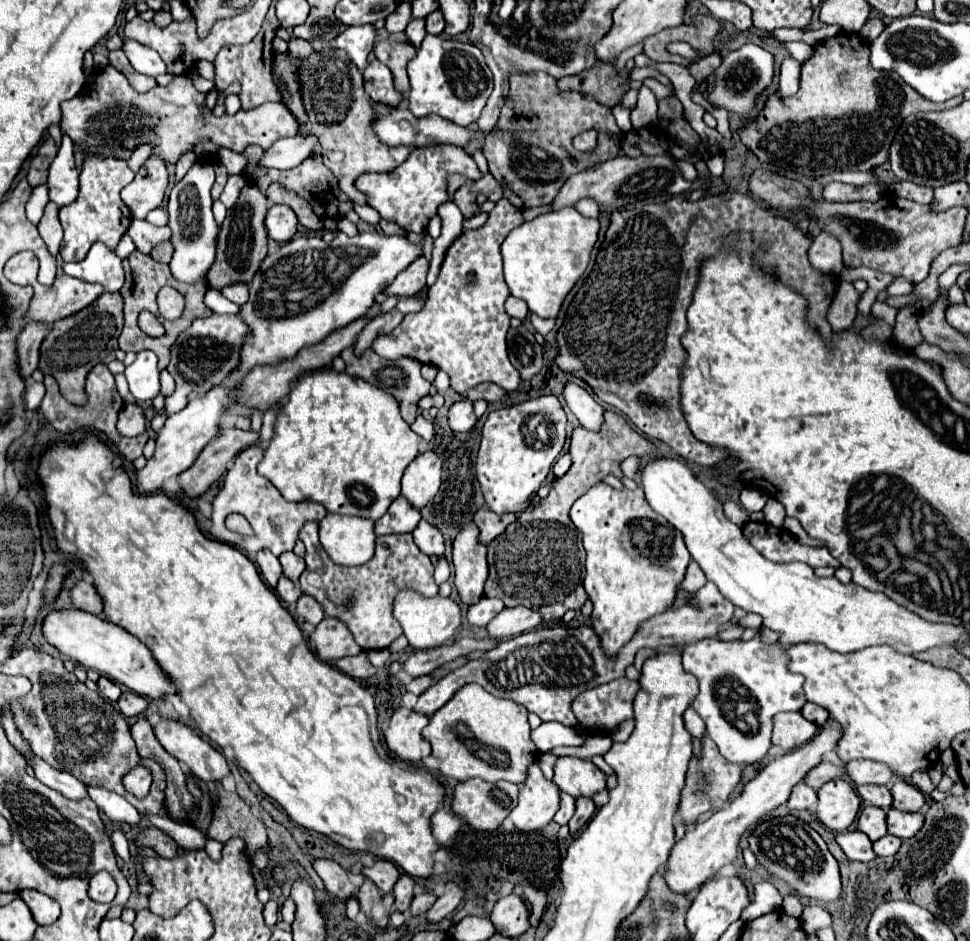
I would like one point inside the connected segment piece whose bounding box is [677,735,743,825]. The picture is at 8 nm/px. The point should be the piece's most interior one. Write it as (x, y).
(709, 776)

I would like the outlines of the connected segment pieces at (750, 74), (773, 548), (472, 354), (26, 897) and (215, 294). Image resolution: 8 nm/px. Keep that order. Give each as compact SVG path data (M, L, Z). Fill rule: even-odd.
M745 43L721 59L721 65L713 73L715 81L713 89L707 93L707 99L713 107L725 109L737 117L747 119L755 107L759 93L763 93L773 83L773 75L775 75L773 55L755 43Z
M749 521L747 525L743 525L743 535L769 561L775 561L775 563L801 561L813 569L819 569L819 567L837 569L839 567L839 563L835 561L835 557L829 553L827 547L803 545L783 527Z
M503 197L501 201L497 201L495 209L489 213L489 219L483 227L465 229L453 241L453 245L447 249L443 265L441 265L441 273L439 273L437 281L429 287L423 309L417 313L405 315L397 329L393 329L387 335L377 337L373 343L373 351L377 355L381 355L385 359L393 359L393 361L409 357L409 359L417 359L427 365L435 365L449 375L451 389L457 393L465 393L465 391L477 387L479 383L487 383L487 381L499 385L507 391L515 391L521 383L521 377L507 357L505 337L509 331L509 315L505 313L503 303L509 297L509 289L503 279L503 263L501 263L499 245L523 221L525 221L523 211L517 209L513 203L509 203L509 199Z
M25 889L19 893L21 899L27 903L27 907L33 913L33 919L37 925L51 925L59 917L59 905L45 893L37 893L31 889Z
M209 289L205 293L205 305L217 314L238 314L240 310L240 306L223 299L219 289Z

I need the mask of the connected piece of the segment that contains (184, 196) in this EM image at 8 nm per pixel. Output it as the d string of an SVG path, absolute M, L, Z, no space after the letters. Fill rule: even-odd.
M195 163L187 175L175 183L169 195L169 227L171 227L171 245L173 245L173 259L171 259L171 273L177 281L195 285L205 281L209 269L217 257L217 235L219 225L213 217L213 199L211 187L215 183L215 171L209 163Z

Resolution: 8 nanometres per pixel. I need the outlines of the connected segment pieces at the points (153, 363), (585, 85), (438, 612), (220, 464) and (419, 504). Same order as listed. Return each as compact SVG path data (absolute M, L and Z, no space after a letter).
M149 349L137 353L137 359L125 369L125 377L129 383L129 391L139 403L153 399L159 393L157 355Z
M597 63L591 69L585 69L577 77L563 77L563 79L559 79L557 85L559 85L559 89L573 89L573 91L589 93L601 105L613 107L613 105L619 103L619 99L623 95L623 89L629 87L627 75L629 75L627 69L617 73L613 65Z
M401 591L395 599L395 609L393 609L395 619L401 623L403 633L415 651L429 651L437 649L449 641L455 639L455 631L461 625L461 609L453 599L443 599L439 595L427 599L421 597L419 593L413 591Z
M223 427L221 433L205 445L193 467L179 475L179 483L189 497L203 495L211 483L227 471L227 463L237 457L239 451L253 445L259 439L257 431L241 431L237 427Z
M435 451L421 453L403 475L403 491L401 495L415 507L423 509L439 491L441 487L441 459Z

